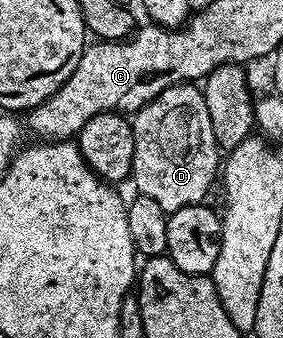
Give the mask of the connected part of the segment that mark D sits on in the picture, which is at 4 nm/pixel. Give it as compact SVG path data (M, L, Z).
M196 83L176 84L141 107L132 117L135 158L131 184L140 195L152 198L168 214L183 206L200 204L219 176L219 147L207 103Z

